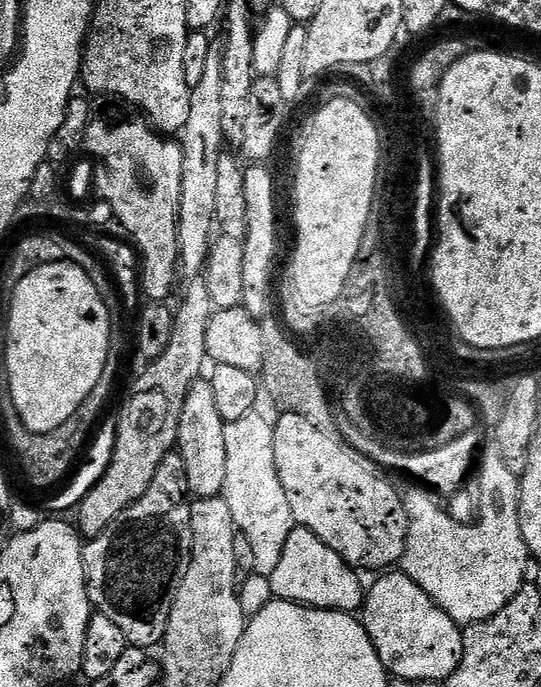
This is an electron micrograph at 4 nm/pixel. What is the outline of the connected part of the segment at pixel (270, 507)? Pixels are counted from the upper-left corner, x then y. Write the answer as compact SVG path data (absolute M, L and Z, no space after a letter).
M253 410L224 425L226 475L221 495L230 508L237 531L248 538L253 573L270 577L278 566L282 546L294 527L294 521L277 467L274 466L273 423L258 412Z

